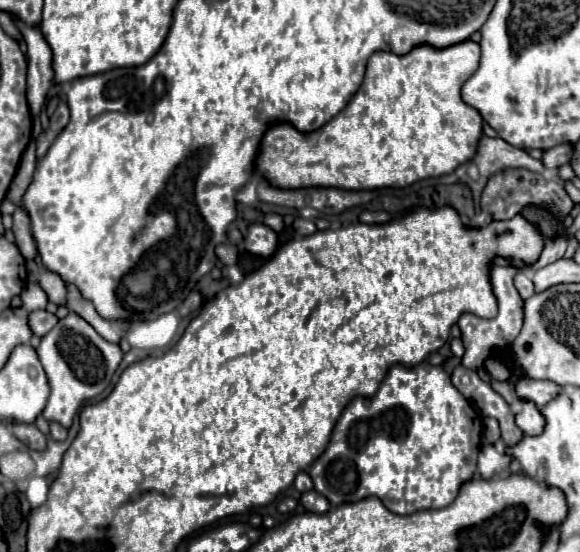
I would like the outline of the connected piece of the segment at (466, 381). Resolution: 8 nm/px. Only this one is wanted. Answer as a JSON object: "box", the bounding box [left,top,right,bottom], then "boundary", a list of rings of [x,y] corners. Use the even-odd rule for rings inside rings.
{"box":[452,367,522,447],"boundary":[[[456,367],[454,369],[454,373],[452,373],[452,385],[470,401],[474,401],[474,405],[478,407],[478,411],[484,415],[484,417],[496,417],[498,419],[498,423],[500,423],[500,431],[502,431],[502,439],[504,439],[504,445],[506,447],[514,447],[516,443],[520,443],[522,441],[522,431],[516,427],[516,423],[514,423],[514,413],[510,411],[510,407],[506,405],[506,401],[492,389],[492,385],[490,383],[486,383],[486,381],[482,381],[480,377],[478,377],[478,373],[476,371],[466,371],[466,367]]]}

